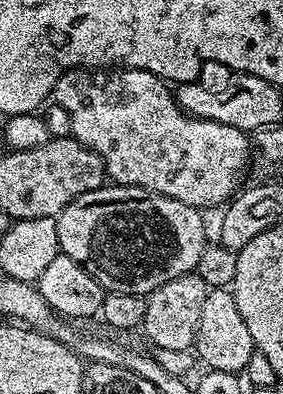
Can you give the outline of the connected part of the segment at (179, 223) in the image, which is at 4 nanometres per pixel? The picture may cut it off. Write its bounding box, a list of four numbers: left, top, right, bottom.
[56,183,208,295]

